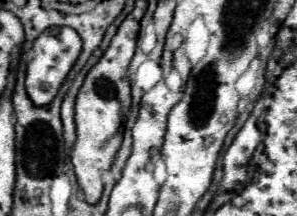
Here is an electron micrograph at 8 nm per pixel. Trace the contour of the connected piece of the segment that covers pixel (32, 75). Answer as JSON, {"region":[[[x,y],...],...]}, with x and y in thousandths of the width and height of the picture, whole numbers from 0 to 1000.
{"region":[[[172,125],[131,162],[131,208],[111,208],[111,273],[91,292],[91,356],[84,356],[84,412],[111,486],[138,495],[178,468],[212,366],[253,301],[266,245],[273,245],[273,171],[239,125]]]}

